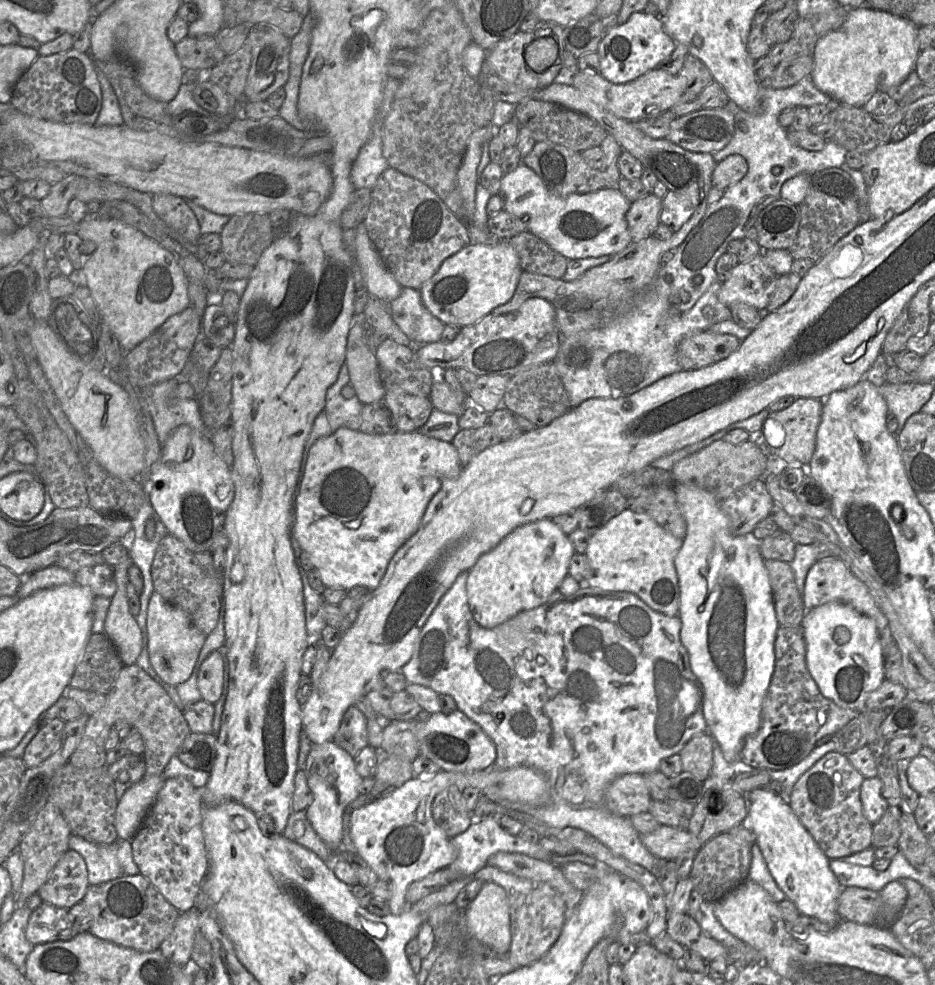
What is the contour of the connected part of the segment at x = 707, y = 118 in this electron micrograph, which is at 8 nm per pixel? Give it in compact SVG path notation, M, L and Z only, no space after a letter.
M725 107L700 109L675 118L665 139L691 152L712 154L730 142L734 129L734 118Z

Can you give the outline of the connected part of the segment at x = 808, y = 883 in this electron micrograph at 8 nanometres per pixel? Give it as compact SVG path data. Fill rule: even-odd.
M754 789L747 796L748 812L742 825L752 831L754 841L786 899L792 901L801 914L838 925L841 918L837 906L843 888L829 867L828 857L781 796L764 789Z

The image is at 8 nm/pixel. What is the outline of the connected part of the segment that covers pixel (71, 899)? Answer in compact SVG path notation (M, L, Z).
M69 849L60 858L38 893L43 903L70 909L83 900L88 886L85 860L78 852Z

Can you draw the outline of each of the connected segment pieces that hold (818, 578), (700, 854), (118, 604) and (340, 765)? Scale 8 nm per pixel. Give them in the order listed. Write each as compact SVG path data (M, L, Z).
M832 556L817 561L812 565L805 579L802 599L806 610L811 610L828 602L840 602L847 604L859 613L872 618L879 631L883 648L883 657L885 656L885 647L895 641L892 637L887 617L876 605L867 586L849 570L842 560L837 557Z
M729 832L710 838L697 852L693 860L689 878L693 889L705 901L716 902L748 879L751 864L751 846L740 838L734 838Z
M130 560L121 561L114 569L117 591L111 598L104 624L104 633L116 647L119 656L126 665L136 663L142 651L140 628L131 614L126 589L129 584L128 568Z
M332 741L312 744L305 773L313 794L313 801L306 809L307 818L321 840L334 851L339 851L344 838L343 814L348 805L360 796L359 787L363 782L355 769L354 757Z

